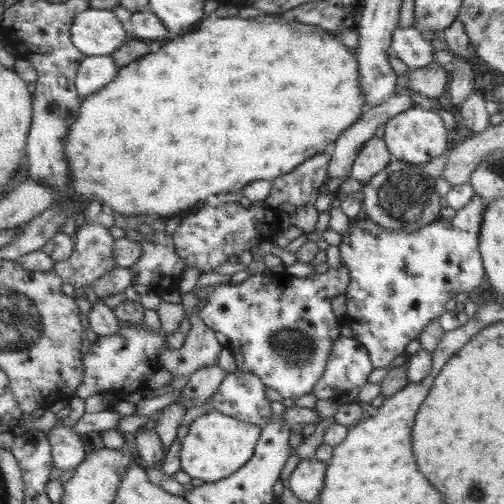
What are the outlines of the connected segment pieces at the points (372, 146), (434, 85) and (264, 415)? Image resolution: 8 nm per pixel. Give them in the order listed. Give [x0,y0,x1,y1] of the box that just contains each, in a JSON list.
[[350,136,394,186],[408,61,448,104],[208,369,273,426]]

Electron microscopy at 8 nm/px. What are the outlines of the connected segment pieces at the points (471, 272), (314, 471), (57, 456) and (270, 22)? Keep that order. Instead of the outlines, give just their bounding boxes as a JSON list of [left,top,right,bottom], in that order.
[[339,193,486,368],[289,458,327,503],[50,426,86,471],[67,13,366,218]]

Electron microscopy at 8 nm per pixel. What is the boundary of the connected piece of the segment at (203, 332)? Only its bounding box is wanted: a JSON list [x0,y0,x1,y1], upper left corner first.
[160,312,224,380]

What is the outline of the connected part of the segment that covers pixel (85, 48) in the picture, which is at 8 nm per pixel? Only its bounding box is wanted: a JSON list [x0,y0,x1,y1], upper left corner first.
[73,8,128,57]

